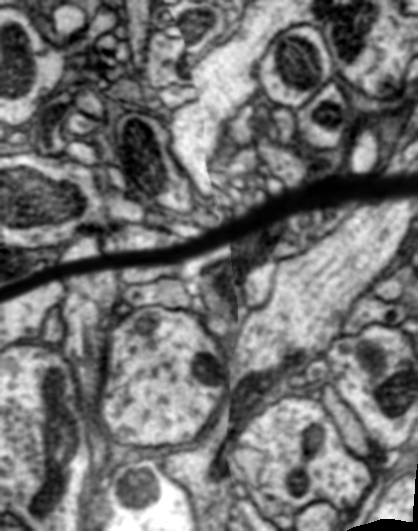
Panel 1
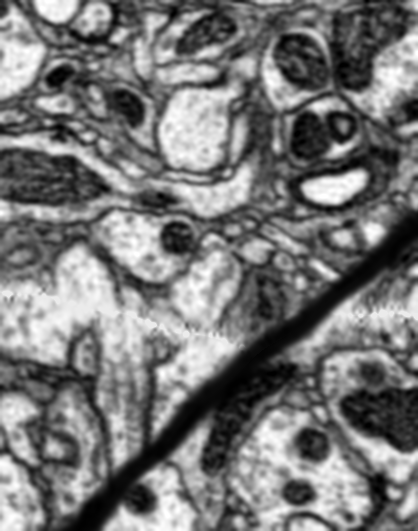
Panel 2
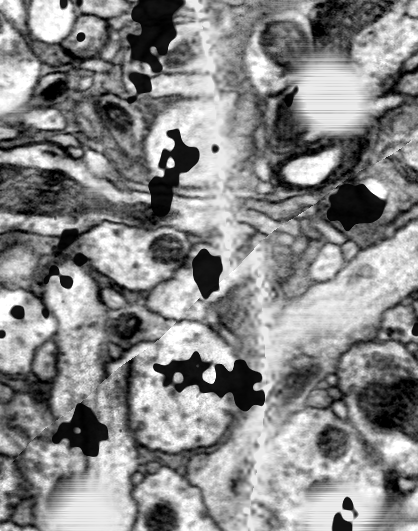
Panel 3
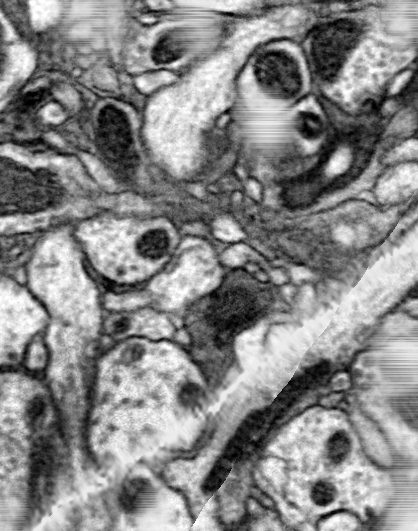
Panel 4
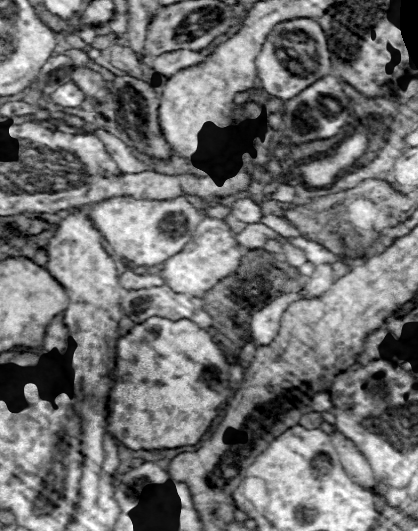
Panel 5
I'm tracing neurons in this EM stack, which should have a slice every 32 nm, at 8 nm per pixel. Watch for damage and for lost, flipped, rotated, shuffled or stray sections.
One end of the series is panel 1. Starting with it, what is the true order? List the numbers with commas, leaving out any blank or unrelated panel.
1, 4, 5, 2, 3

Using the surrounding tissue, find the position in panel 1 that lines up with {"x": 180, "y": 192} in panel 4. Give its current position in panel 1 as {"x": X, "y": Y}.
{"x": 207, "y": 214}

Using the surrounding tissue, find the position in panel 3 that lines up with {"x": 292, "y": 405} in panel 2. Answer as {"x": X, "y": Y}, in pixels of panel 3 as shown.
{"x": 316, "y": 406}

